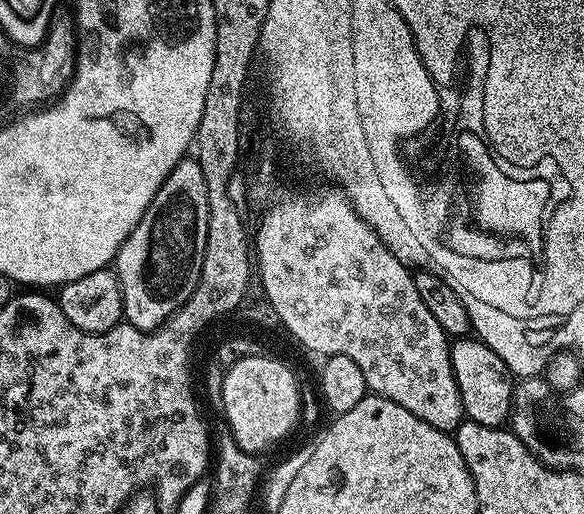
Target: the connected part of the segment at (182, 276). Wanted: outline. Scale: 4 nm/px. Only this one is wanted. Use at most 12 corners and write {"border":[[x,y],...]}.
{"border":[[180,161],[123,242],[124,320],[157,331],[201,282],[207,183]]}

